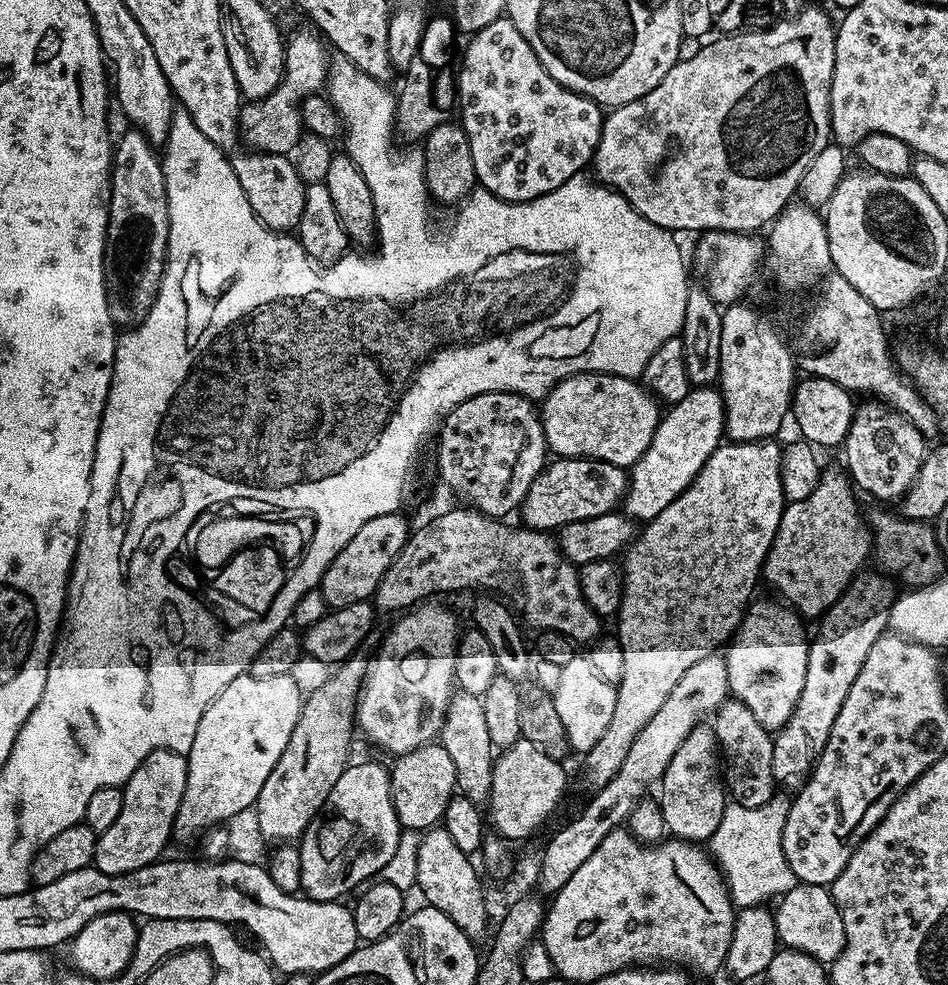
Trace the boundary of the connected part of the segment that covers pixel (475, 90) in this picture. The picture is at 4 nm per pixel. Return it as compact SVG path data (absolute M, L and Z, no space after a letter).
M508 22L505 23L505 28L500 27L484 28L481 32L475 33L469 39L472 41L469 42L468 49L465 52L463 49L462 59L458 64L458 116L460 112L461 118L459 117L459 119L462 121L466 138L470 142L470 154L474 154L474 170L479 187L493 192L500 200L509 200L511 204L520 204L523 200L533 200L562 186L562 182L566 182L571 176L581 175L591 165L592 156L598 146L600 131L604 125L605 113L602 111L601 105L595 104L589 96L572 92L554 78L550 78L546 66L542 66L542 62L538 62L538 54L534 54L530 42L526 42L526 38L522 38L522 34L518 34L518 30L513 24Z

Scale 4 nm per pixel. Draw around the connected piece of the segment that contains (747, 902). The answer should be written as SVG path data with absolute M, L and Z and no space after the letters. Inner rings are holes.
M780 794L773 795L767 804L757 808L725 803L722 822L718 822L718 830L714 830L710 841L710 855L724 877L728 896L737 909L763 905L771 896L782 897L798 883L782 850L782 830L786 826L788 806L789 801L783 800Z

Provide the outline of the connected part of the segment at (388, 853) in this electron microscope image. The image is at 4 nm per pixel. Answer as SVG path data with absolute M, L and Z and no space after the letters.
M349 763L344 769L342 778L334 782L334 790L330 790L328 800L321 808L320 814L312 819L310 826L298 841L302 858L300 886L303 895L310 900L339 901L344 895L348 896L358 882L379 877L386 862L398 849L401 831L400 820L396 817L390 794L389 769L383 768L380 764Z

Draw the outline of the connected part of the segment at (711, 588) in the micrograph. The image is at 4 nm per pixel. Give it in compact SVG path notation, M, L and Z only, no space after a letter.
M775 439L751 440L745 444L739 442L720 443L714 450L714 454L710 454L710 458L706 458L706 466L702 466L702 470L694 478L694 482L686 491L678 494L678 498L674 498L674 502L670 502L670 506L666 506L666 510L662 510L662 514L647 521L641 527L644 529L641 532L639 529L638 535L623 553L624 593L618 613L618 621L620 620L618 639L622 646L623 669L620 683L615 685L616 701L614 702L614 714L610 717L610 726L606 726L606 734L602 734L602 738L598 738L598 742L594 742L594 746L583 757L584 780L589 784L589 789L595 790L606 786L606 782L610 782L610 778L614 778L614 774L622 766L622 761L626 758L626 753L630 750L634 738L640 733L642 726L646 726L646 722L650 722L650 718L654 718L654 714L658 714L662 702L666 702L666 698L670 698L670 690L674 690L674 686L678 686L682 674L686 674L686 670L690 670L690 666L694 666L694 662L702 662L702 658L713 655L719 649L716 648L719 644L727 645L740 625L740 619L744 617L745 611L753 599L752 591L756 588L756 579L758 581L761 579L764 560L768 557L768 551L774 542L774 534L778 530L778 522L782 518L786 503L782 490L782 470L780 469L782 448L779 443L777 445L776 443Z

